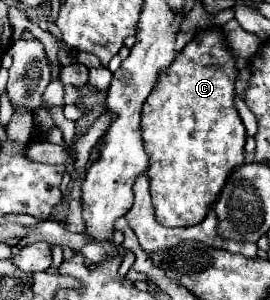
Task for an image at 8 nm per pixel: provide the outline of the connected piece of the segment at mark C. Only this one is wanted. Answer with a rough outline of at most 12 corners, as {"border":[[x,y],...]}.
{"border":[[193,37],[143,105],[157,219],[199,223],[245,163],[237,55]]}

